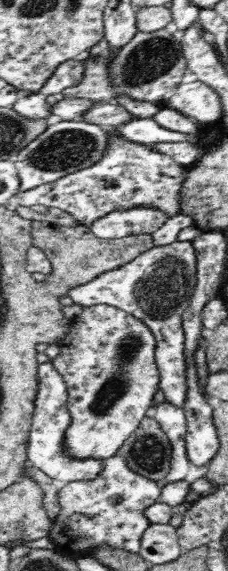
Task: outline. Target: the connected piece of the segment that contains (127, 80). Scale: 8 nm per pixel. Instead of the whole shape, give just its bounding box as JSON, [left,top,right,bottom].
[62,28,188,105]

